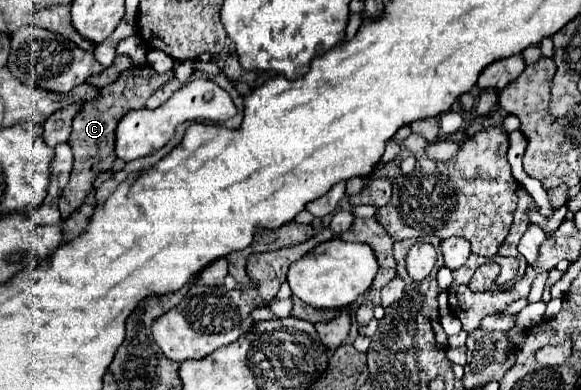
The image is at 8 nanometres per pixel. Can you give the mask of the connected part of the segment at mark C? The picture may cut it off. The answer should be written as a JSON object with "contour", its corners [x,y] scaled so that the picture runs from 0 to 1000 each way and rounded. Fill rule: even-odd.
{"contour":[[[260,167],[229,172],[229,177],[219,177],[215,187],[208,187],[198,213],[177,223],[167,254],[160,254],[160,259],[143,269],[139,290],[126,305],[126,336],[122,336],[122,351],[119,351],[119,372],[126,382],[129,418],[126,418],[122,459],[112,474],[105,505],[102,505],[102,541],[105,541],[108,562],[115,562],[129,536],[136,536],[136,526],[146,510],[146,500],[160,479],[164,454],[170,444],[191,433],[191,418],[198,413],[198,397],[194,397],[194,382],[198,382],[198,326],[201,326],[205,305],[219,285],[246,279],[253,249],[260,249],[294,197],[298,197],[298,182],[291,182],[284,192],[274,192],[274,187],[267,187],[267,177]]]}

